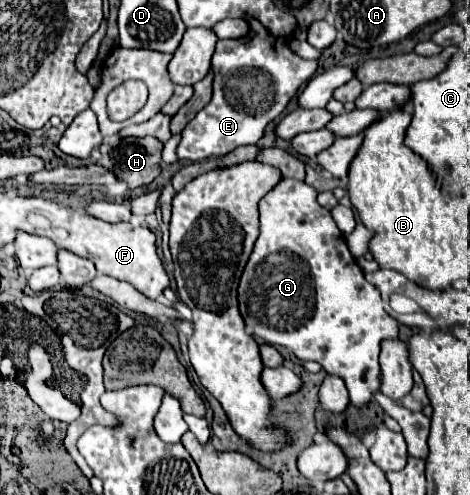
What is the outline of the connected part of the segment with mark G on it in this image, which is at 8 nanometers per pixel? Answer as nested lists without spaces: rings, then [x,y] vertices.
[[[281,179],[259,203],[259,211],[261,211],[261,235],[259,239],[255,241],[255,247],[253,247],[253,253],[251,253],[251,259],[243,271],[243,279],[239,283],[239,309],[243,311],[243,319],[247,323],[247,333],[267,341],[269,345],[281,345],[285,349],[289,349],[295,357],[303,359],[303,361],[319,361],[321,367],[327,371],[327,373],[335,373],[339,375],[345,385],[347,385],[347,391],[349,391],[349,399],[355,407],[365,407],[373,401],[373,393],[375,389],[379,389],[379,343],[383,339],[389,339],[389,337],[397,337],[397,321],[385,313],[383,305],[381,305],[381,293],[375,285],[371,285],[361,267],[355,263],[355,259],[351,257],[349,249],[347,249],[347,243],[343,239],[343,233],[339,231],[339,227],[335,225],[333,221],[333,215],[331,211],[327,211],[325,207],[321,207],[317,203],[317,191],[313,187],[307,185],[305,182],[301,182],[295,179]]]

